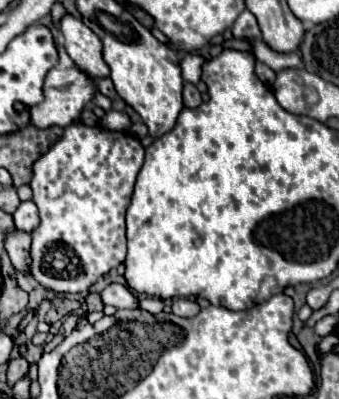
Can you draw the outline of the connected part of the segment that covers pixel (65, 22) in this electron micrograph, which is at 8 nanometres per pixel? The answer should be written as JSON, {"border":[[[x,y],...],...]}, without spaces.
{"border":[[[63,16],[61,32],[65,36],[65,50],[79,70],[93,74],[93,78],[109,76],[109,66],[101,56],[101,40],[93,30],[73,16]]]}

